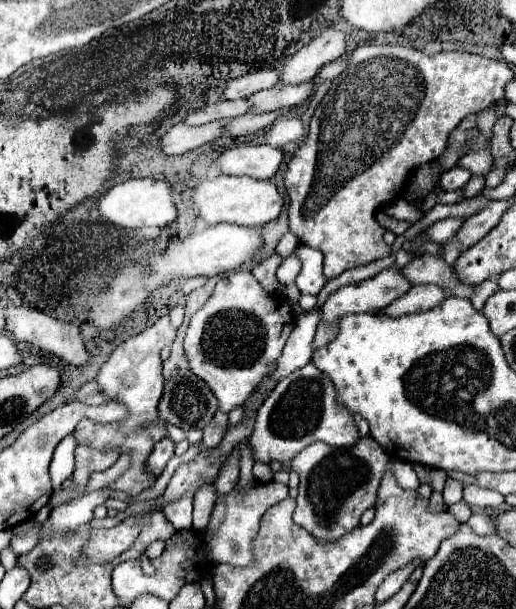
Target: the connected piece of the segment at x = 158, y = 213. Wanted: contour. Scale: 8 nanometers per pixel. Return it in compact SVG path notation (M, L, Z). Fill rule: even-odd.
M130 179L124 183L114 185L104 197L98 199L98 209L102 221L126 227L126 229L136 229L136 227L166 227L178 217L178 205L176 205L176 195L170 187L170 183L160 181L160 179Z

